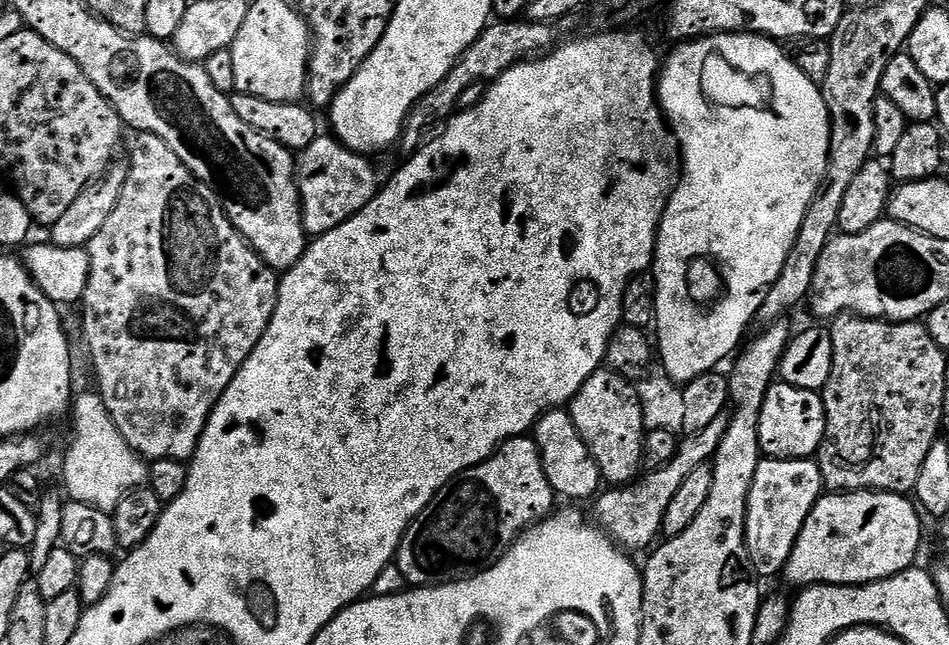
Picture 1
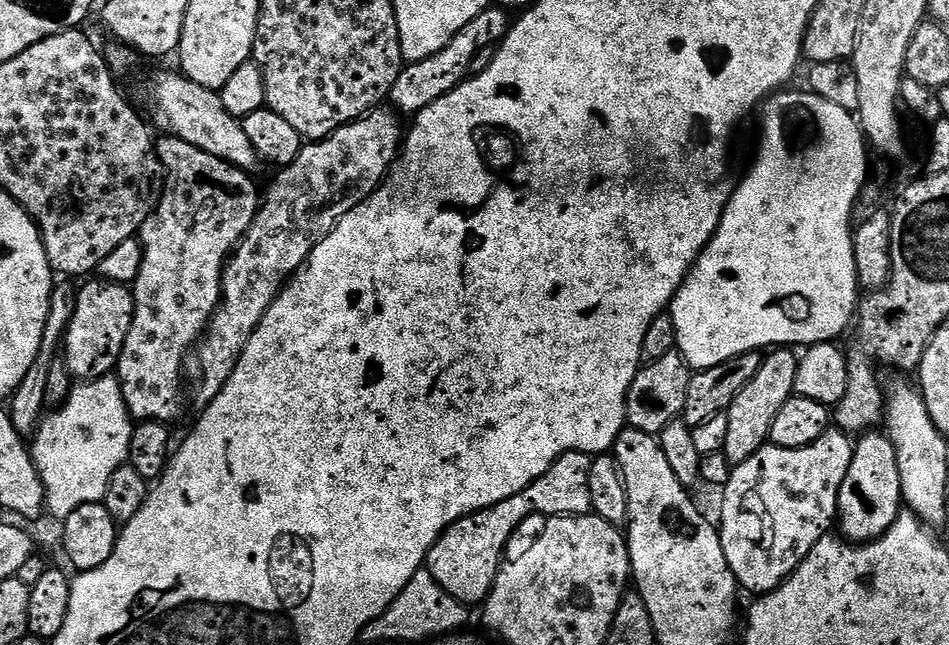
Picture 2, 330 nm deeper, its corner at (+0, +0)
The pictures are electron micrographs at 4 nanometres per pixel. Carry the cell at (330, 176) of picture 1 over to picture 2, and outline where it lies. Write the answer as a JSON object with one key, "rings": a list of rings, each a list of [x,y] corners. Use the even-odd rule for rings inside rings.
{"rings":[[[179,71],[153,74],[148,84],[148,112],[151,123],[160,127],[161,133],[182,138],[190,146],[198,146],[198,150],[206,150],[206,154],[214,154],[214,158],[222,158],[246,173],[255,173],[255,168],[261,167],[261,158],[250,146],[243,123],[222,106],[220,93],[198,86],[198,82]]]}

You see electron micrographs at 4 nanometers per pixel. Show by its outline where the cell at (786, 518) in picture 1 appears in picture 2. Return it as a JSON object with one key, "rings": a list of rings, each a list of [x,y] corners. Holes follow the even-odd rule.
{"rings":[[[832,426],[829,427],[827,432],[823,432],[810,446],[806,446],[805,448],[779,448],[777,444],[769,442],[763,448],[759,448],[750,458],[746,458],[746,462],[733,467],[730,478],[722,486],[724,497],[720,500],[718,531],[720,533],[720,541],[722,542],[722,550],[726,554],[726,562],[734,574],[737,585],[743,591],[745,588],[748,592],[763,594],[765,592],[772,592],[775,588],[780,587],[788,577],[795,574],[796,567],[806,558],[806,554],[810,554],[810,550],[814,550],[814,546],[821,538],[833,531],[834,525],[838,520],[838,498],[842,490],[842,482],[846,482],[846,470],[850,470],[853,451],[854,444],[850,439],[849,433],[841,432],[839,428]]]}

